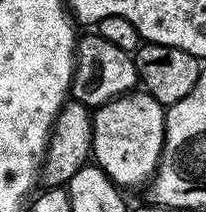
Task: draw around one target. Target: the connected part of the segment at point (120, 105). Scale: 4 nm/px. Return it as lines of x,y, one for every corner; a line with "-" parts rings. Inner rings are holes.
146,92
122,94
94,111
91,153
94,161
116,186
142,187
159,167
159,157
163,151
164,117
165,107

